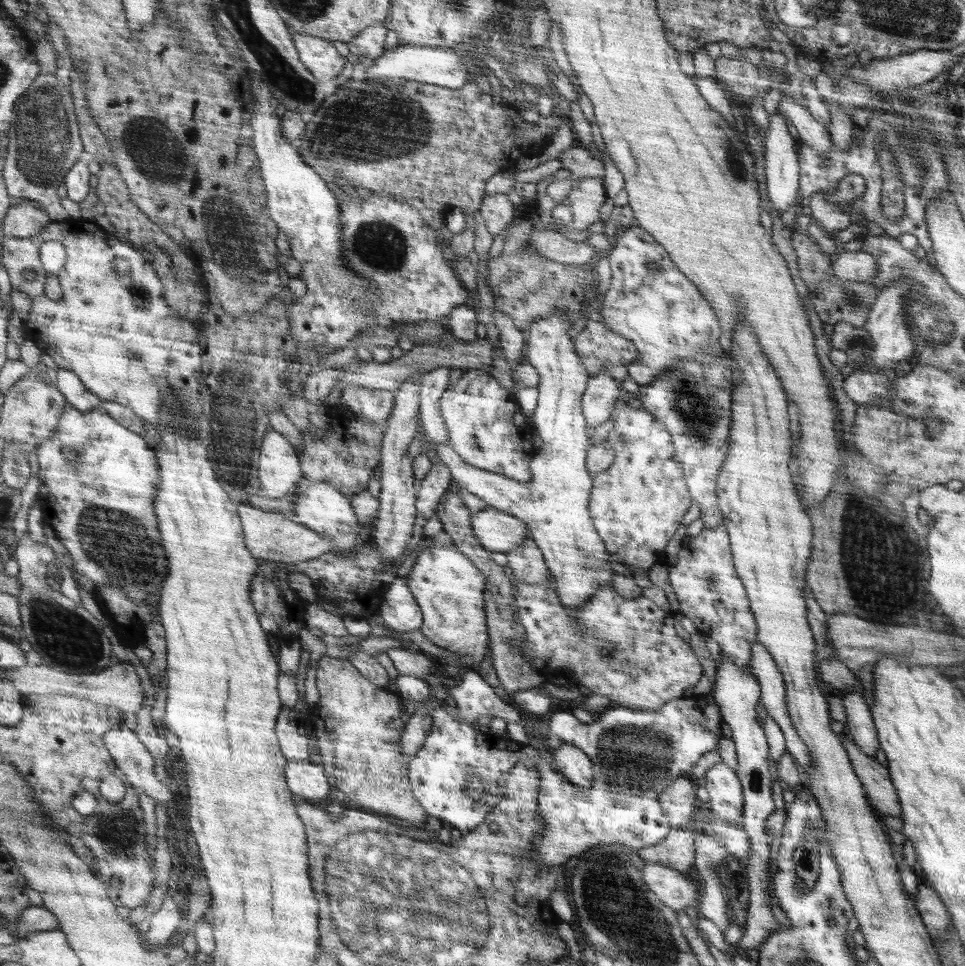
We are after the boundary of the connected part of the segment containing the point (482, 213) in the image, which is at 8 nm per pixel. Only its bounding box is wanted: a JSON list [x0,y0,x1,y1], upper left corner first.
[478,194,514,236]

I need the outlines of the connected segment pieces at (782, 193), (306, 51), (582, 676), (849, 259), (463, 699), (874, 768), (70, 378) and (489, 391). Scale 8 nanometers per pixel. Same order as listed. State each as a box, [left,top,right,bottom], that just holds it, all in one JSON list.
[[765,114,799,211],[288,27,346,80],[511,573,702,710],[831,252,878,285],[448,669,520,724],[844,737,902,818],[55,369,105,412],[440,369,538,484]]

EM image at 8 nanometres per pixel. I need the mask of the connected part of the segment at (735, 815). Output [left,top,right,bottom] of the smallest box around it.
[705,762,744,825]

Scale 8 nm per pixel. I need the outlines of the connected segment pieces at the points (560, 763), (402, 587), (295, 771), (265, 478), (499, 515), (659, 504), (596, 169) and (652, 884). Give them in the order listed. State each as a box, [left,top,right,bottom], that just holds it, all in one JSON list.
[[548,742,594,788],[378,576,423,633],[286,762,333,806],[258,430,304,500],[470,506,531,553],[588,398,692,574],[560,148,609,180],[642,862,701,911]]

